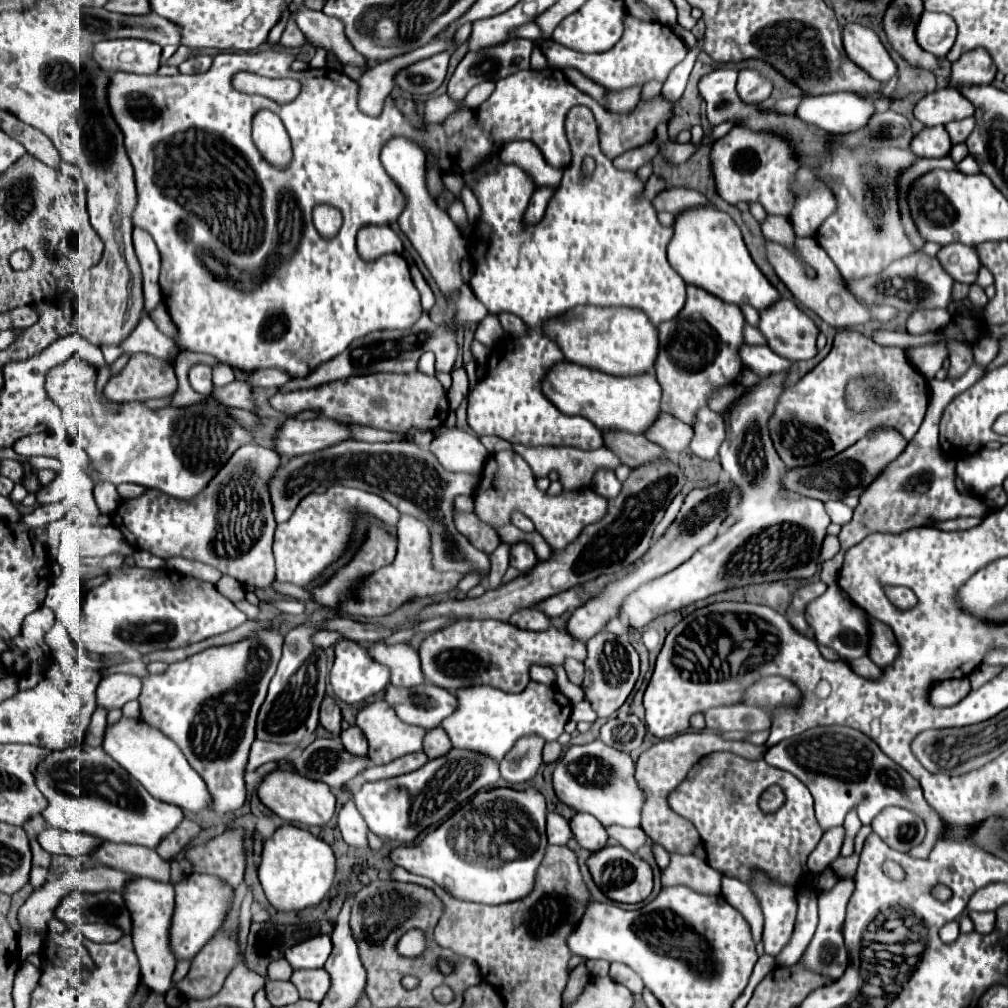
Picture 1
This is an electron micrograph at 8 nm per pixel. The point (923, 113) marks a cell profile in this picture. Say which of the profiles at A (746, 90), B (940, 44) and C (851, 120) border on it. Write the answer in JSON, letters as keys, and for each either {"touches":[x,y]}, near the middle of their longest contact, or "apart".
{"A":"apart","B":"apart","C":"apart"}

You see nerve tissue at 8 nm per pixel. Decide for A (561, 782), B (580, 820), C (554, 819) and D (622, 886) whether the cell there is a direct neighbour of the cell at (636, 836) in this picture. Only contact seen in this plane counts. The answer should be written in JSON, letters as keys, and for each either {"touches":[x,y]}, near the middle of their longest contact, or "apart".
{"A":{"touches":[623,826]},"B":{"touches":[608,834]},"C":"apart","D":{"touches":[625,848]}}

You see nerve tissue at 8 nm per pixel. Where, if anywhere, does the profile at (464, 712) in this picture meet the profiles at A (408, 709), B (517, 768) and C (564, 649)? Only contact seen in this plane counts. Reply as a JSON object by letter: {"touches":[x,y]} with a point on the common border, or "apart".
{"A":{"touches":[453,711]},"B":{"touches":[520,739]},"C":{"touches":[494,687]}}

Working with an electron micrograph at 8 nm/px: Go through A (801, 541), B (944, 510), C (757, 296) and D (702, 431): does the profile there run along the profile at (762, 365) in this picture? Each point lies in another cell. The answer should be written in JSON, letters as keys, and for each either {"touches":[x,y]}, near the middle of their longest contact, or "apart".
{"A":{"touches":[774,375]},"B":"apart","C":"apart","D":"apart"}

